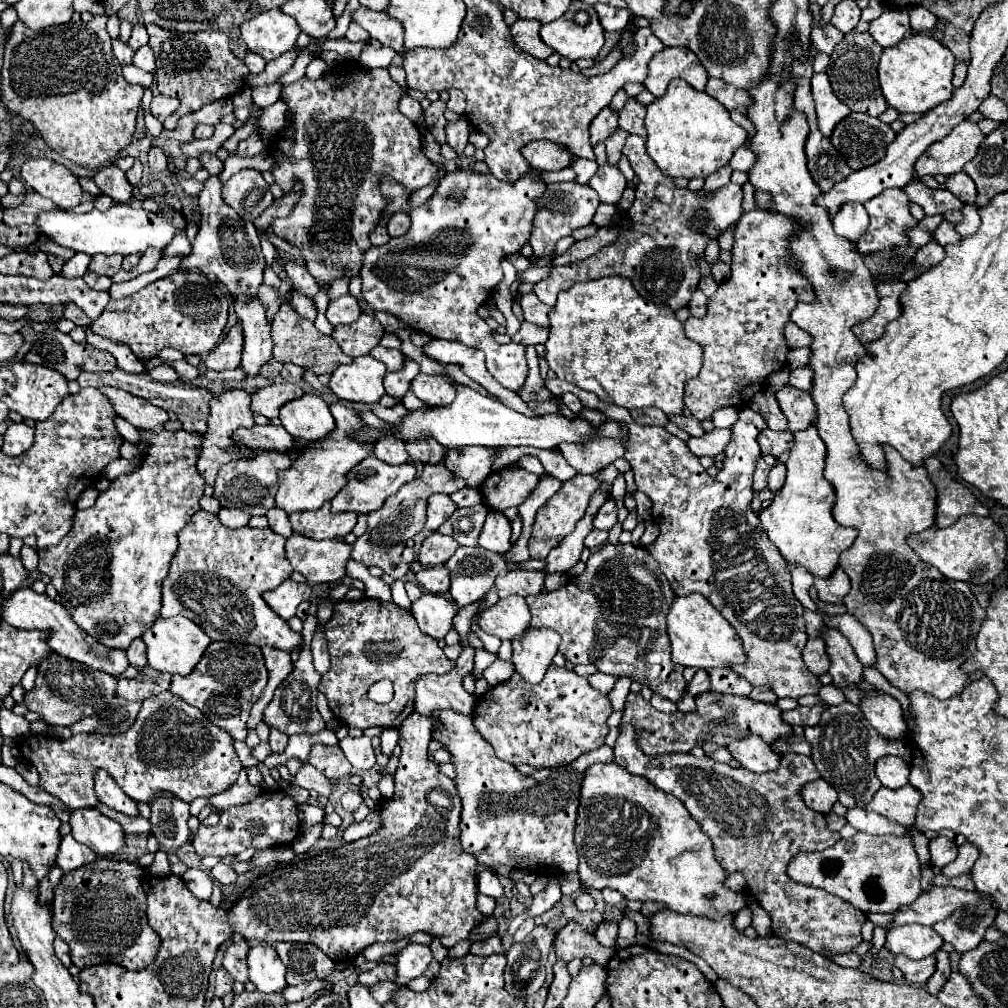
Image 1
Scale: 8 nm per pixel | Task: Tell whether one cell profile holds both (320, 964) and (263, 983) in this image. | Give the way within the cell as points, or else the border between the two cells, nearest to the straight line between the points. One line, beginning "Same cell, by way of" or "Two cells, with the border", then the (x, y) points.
Two cells, with the border (274, 946), (274, 949), (276, 950), (278, 957), (280, 957), (282, 963), (284, 963), (284, 965), (286, 965), (287, 967), (287, 986)

